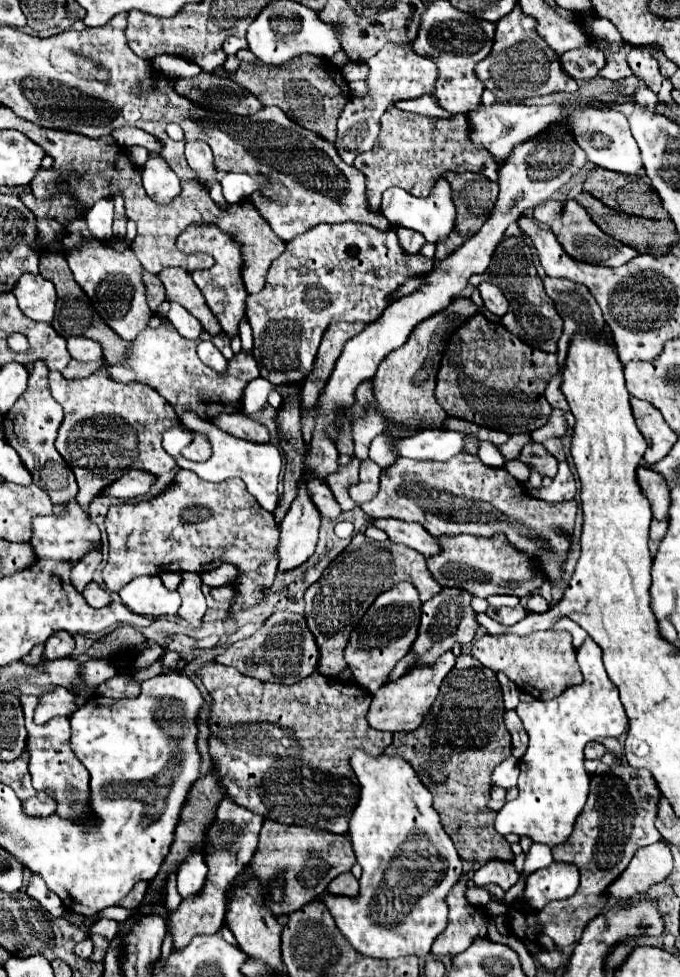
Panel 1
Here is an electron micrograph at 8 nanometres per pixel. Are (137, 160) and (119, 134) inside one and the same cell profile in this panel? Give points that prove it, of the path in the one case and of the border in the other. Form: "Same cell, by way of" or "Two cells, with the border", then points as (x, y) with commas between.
Two cells, with the border (126, 151), (128, 150), (128, 148), (138, 145), (145, 147), (150, 152), (150, 154)

